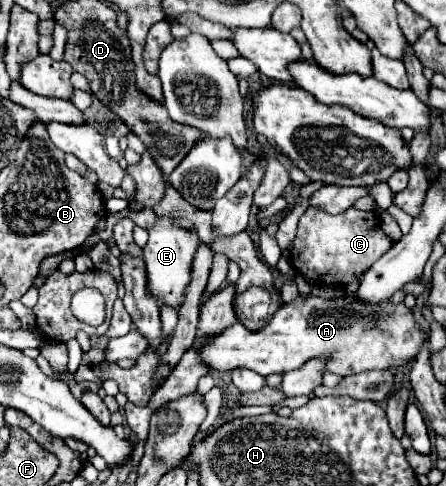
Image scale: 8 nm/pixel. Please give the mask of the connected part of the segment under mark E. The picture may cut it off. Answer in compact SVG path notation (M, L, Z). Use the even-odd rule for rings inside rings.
M158 217L148 231L148 243L142 247L142 259L146 263L146 293L158 299L162 305L180 311L184 303L184 293L190 283L190 269L196 247L200 247L200 239L194 231L184 229L174 223L174 217Z

